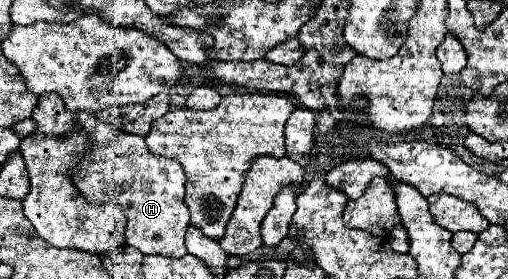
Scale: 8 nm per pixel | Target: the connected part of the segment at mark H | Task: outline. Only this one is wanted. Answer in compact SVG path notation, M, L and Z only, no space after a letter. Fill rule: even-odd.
M54 92L38 96L38 106L32 110L32 118L38 124L36 132L46 136L66 136L74 132L76 122L88 132L92 138L92 150L76 166L74 184L90 202L114 200L124 208L128 218L124 236L126 244L138 248L142 254L162 254L174 258L182 258L186 254L184 234L190 224L190 214L188 206L184 204L186 178L178 162L150 154L142 136L118 132L112 124L98 120L94 114L66 110ZM114 188L124 188L126 192L122 192L118 198L110 198L106 192Z

